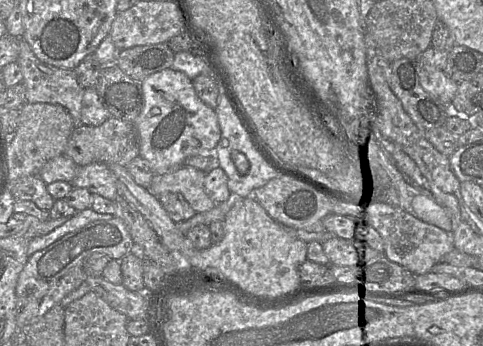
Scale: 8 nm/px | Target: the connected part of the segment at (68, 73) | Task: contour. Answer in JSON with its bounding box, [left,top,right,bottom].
[17,39,84,128]

